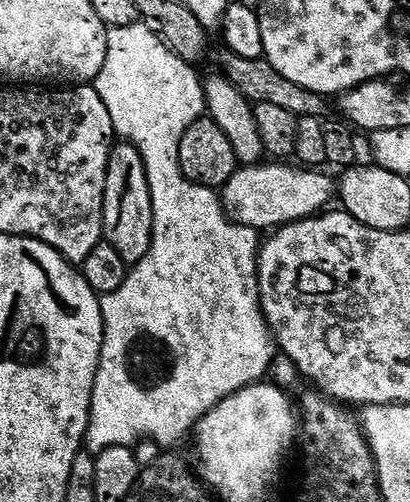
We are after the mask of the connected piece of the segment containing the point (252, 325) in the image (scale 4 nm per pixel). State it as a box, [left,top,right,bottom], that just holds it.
[86,24,274,452]

